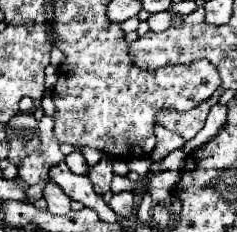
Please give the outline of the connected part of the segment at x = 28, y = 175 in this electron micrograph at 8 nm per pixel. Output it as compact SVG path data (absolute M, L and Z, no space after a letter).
M44 115L39 120L39 132L41 132L43 148L37 150L37 152L33 152L33 154L29 154L27 158L23 158L21 164L17 166L19 180L23 180L29 186L45 182L49 178L47 172L49 172L51 164L61 162L65 158L63 152L59 150L59 144L57 144L57 140L55 140L53 134L53 118Z

